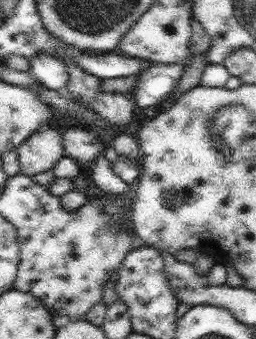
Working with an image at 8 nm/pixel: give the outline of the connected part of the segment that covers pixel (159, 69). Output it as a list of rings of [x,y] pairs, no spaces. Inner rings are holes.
[[[187,63],[146,64],[138,74],[134,98],[139,107],[164,104],[176,89]]]

